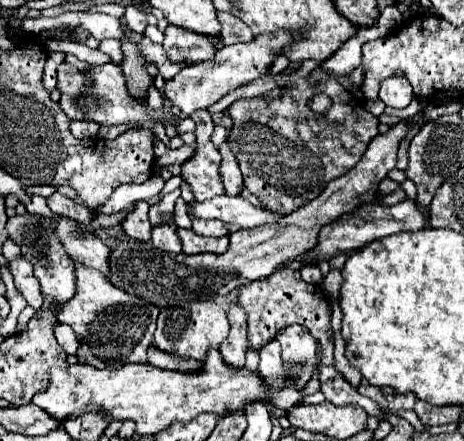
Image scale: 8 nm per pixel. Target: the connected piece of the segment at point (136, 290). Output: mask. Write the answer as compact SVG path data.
M402 120L386 134L374 136L370 140L368 150L364 152L362 160L350 170L350 174L336 178L330 182L320 196L310 200L310 204L294 210L288 214L280 224L268 226L268 228L252 228L252 230L238 230L232 232L232 242L224 254L168 254L158 248L154 248L150 242L140 240L120 240L116 248L110 252L110 270L108 280L116 288L140 296L142 300L162 308L184 304L184 302L196 302L196 300L216 300L226 302L238 288L246 286L248 282L260 280L270 276L280 264L286 260L296 260L306 250L310 250L316 244L318 230L334 222L338 216L354 210L362 202L374 202L374 194L378 190L380 180L396 166L396 152L400 142L408 134L408 122Z

